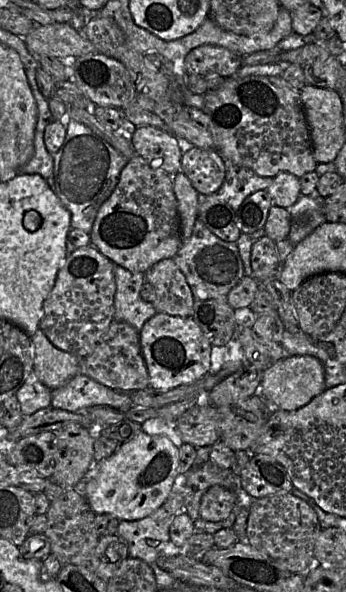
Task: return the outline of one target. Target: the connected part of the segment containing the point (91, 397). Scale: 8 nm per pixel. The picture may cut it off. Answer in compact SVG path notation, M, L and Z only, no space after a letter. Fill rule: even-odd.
M80 374L51 392L51 406L69 412L94 406L110 406L126 413L132 408L129 393L113 390Z

